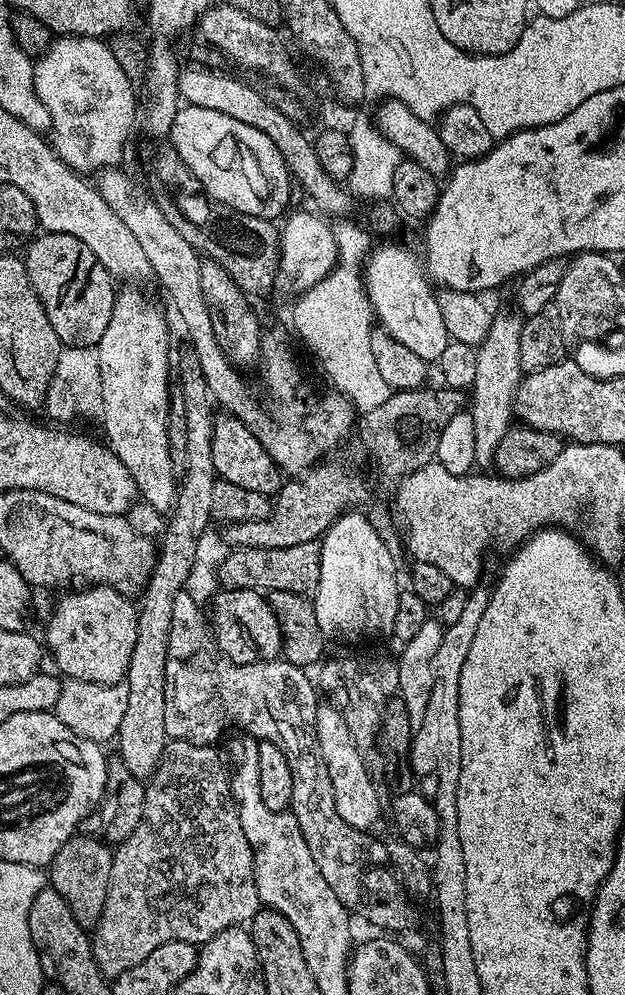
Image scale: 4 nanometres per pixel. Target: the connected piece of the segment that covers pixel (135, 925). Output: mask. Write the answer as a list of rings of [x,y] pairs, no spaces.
[[[169,740],[164,745],[160,765],[152,773],[144,790],[144,819],[136,827],[134,834],[130,834],[130,838],[115,845],[112,854],[112,869],[110,870],[110,886],[106,894],[102,918],[96,923],[90,936],[94,962],[98,962],[98,970],[102,970],[104,976],[115,978],[126,974],[126,970],[130,970],[130,966],[138,966],[138,962],[150,958],[150,954],[154,954],[154,950],[158,950],[158,946],[171,940],[190,942],[197,946],[210,942],[210,938],[222,934],[222,930],[247,925],[262,907],[254,878],[254,858],[250,850],[250,842],[246,842],[246,834],[242,834],[240,809],[232,796],[230,772],[226,767],[225,757],[223,755],[220,757],[215,752],[216,750],[211,744],[195,744],[185,740]]]

